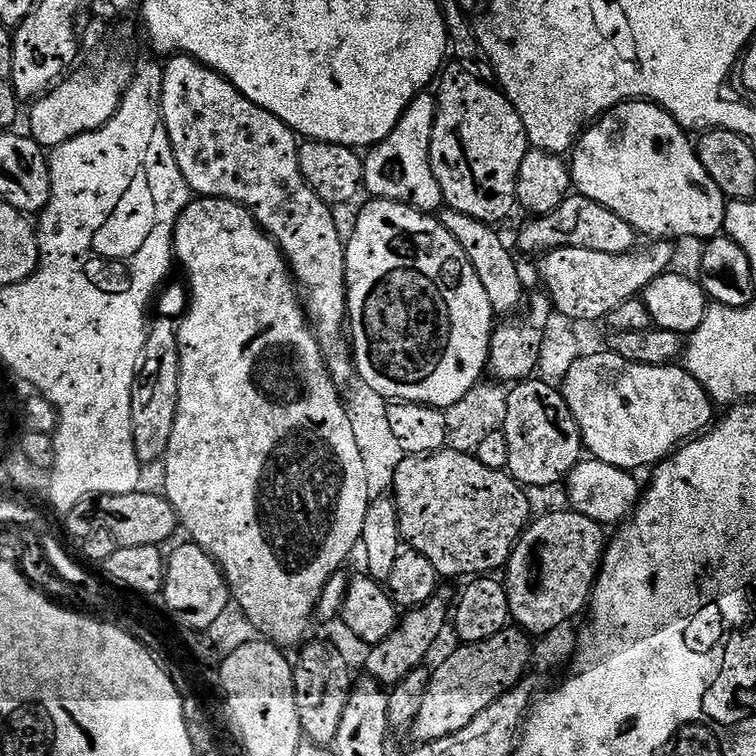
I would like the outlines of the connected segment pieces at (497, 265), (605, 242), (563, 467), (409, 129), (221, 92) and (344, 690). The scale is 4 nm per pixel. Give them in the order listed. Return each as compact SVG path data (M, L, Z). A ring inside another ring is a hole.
M449 207L439 213L438 219L444 229L456 239L458 246L466 250L466 258L470 258L470 266L474 266L474 274L478 274L478 282L482 282L482 287L490 298L493 313L497 317L504 316L500 318L511 317L508 315L518 311L524 300L524 280L520 277L520 268L516 265L515 258L512 257L513 249L504 245L503 238L492 229L495 227L489 221L470 218L470 214L462 214Z
M579 194L569 195L553 212L545 216L529 219L529 224L520 232L515 247L532 256L535 252L547 254L555 248L577 248L578 250L598 250L598 254L622 254L635 249L638 234L625 219L606 210L598 202Z
M517 383L509 391L508 409L502 429L506 446L510 450L507 471L521 486L546 485L567 477L582 460L580 452L585 451L580 427L564 400L563 391L556 389L555 392L548 384L532 383Z
M425 90L415 96L410 106L406 106L392 133L363 157L363 191L369 192L369 197L393 200L429 214L435 213L444 204L444 195L438 186L438 178L434 178L430 158L435 121L436 97L431 91Z
M176 54L169 60L172 61L164 64L162 102L164 125L172 143L174 158L178 162L178 170L182 170L189 188L197 197L216 196L219 200L232 200L242 205L276 241L302 293L306 315L328 361L332 381L337 386L347 385L354 376L354 357L350 351L349 337L345 335L348 318L348 283L344 277L346 240L343 235L340 237L340 228L332 217L333 209L324 204L304 180L296 133L277 116L262 110L262 106L254 106L254 102L241 94L225 76L219 76L213 68L199 64L193 56ZM186 146L194 148L194 154L184 154L184 150L188 150Z
M307 644L299 649L300 657L295 657L292 670L300 730L311 743L332 746L336 743L338 725L342 723L342 714L354 691L352 668L338 649L328 644Z

